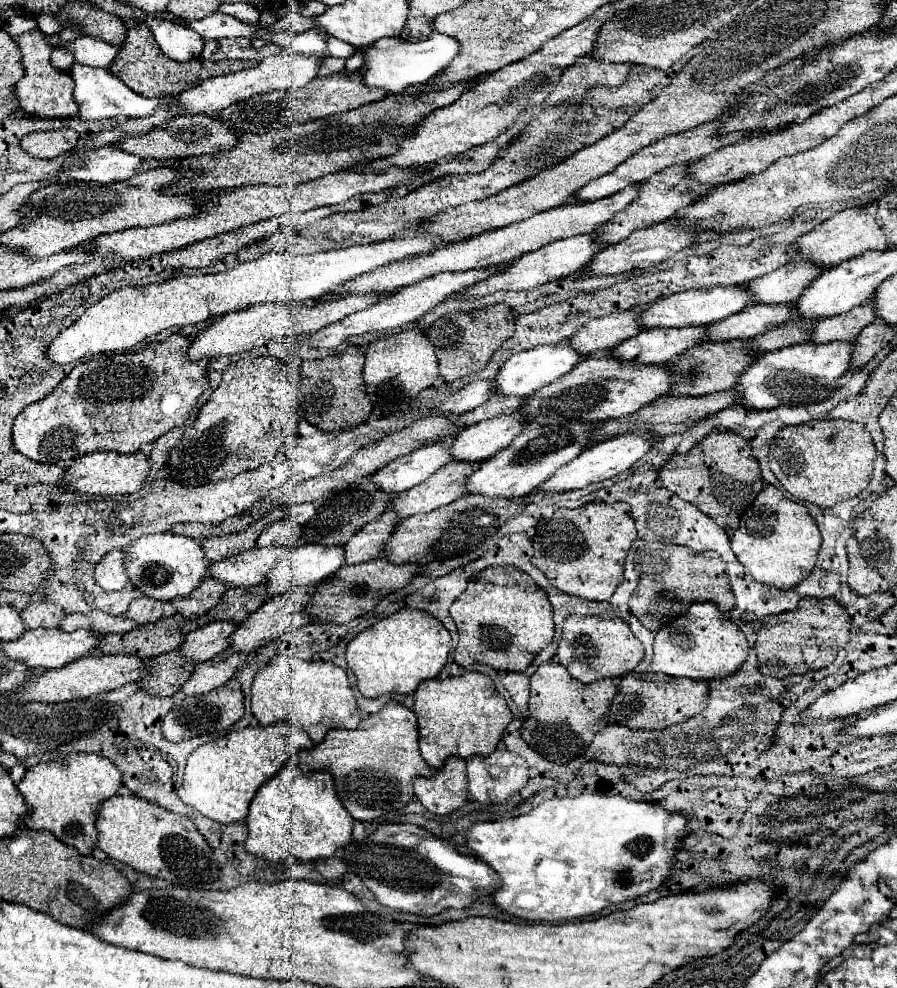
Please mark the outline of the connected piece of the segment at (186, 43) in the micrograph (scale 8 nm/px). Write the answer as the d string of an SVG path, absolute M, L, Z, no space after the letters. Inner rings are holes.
M149 16L143 20L124 18L123 22L127 29L133 28L140 22L149 24L149 30L153 32L161 52L169 58L189 60L189 58L197 58L201 54L203 38L197 32L193 32L181 24L175 24L175 22L169 22L163 18L149 18Z

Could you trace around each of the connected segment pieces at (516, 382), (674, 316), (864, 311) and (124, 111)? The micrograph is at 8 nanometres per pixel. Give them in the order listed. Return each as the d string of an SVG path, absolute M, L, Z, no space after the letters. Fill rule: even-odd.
M567 342L547 344L547 346L539 346L539 348L533 348L533 350L519 352L515 356L511 356L507 360L507 364L503 364L503 368L497 372L497 394L503 394L503 396L529 396L535 390L539 390L539 388L555 382L563 374L567 374L571 368L575 368L585 358L587 358L585 354L577 352Z
M743 284L701 288L691 292L679 292L649 304L643 312L643 322L645 322L645 328L683 328L693 324L703 326L703 324L713 324L715 320L723 320L731 316L733 312L741 312L747 304L751 304L751 292L747 292L747 286Z
M865 304L845 312L843 316L831 316L831 320L821 320L811 334L815 344L825 344L831 340L855 340L859 332L877 318L875 304Z
M91 82L91 86L75 86L73 92L77 104L79 104L79 118L81 120L103 120L103 118L143 118L149 114L155 114L157 108L179 108L177 96L161 96L161 98L143 98L129 90L121 82Z

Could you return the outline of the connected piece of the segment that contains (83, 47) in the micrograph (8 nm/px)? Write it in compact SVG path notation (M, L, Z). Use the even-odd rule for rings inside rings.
M47 36L49 44L53 48L67 48L75 54L75 62L81 62L85 66L101 66L107 68L107 62L111 62L117 56L117 48L111 48L105 40L97 40L91 36L77 38L75 42L61 44L59 36Z

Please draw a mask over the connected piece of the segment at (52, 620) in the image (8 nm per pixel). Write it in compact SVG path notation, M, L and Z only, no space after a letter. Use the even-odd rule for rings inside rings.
M33 600L27 610L21 612L27 628L59 628L65 612L57 604L47 600Z

